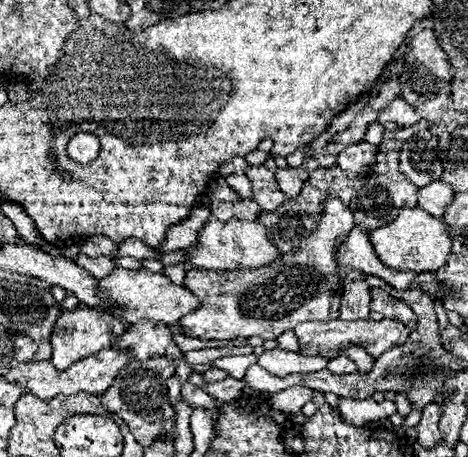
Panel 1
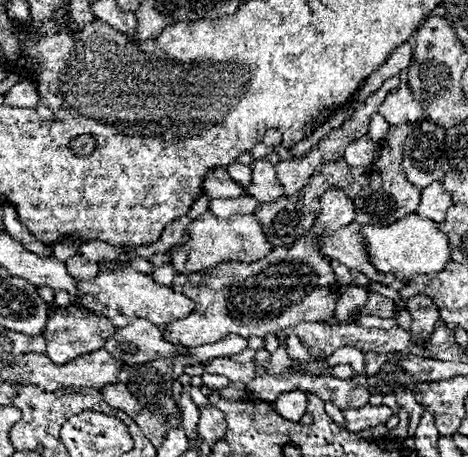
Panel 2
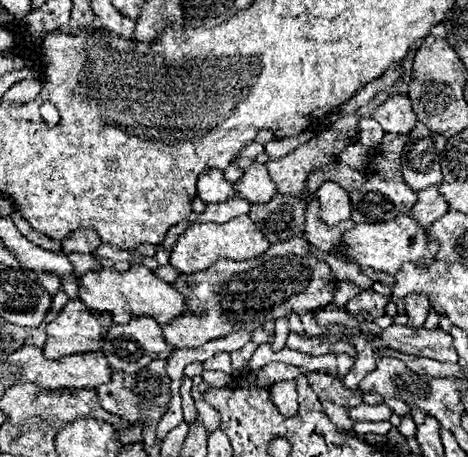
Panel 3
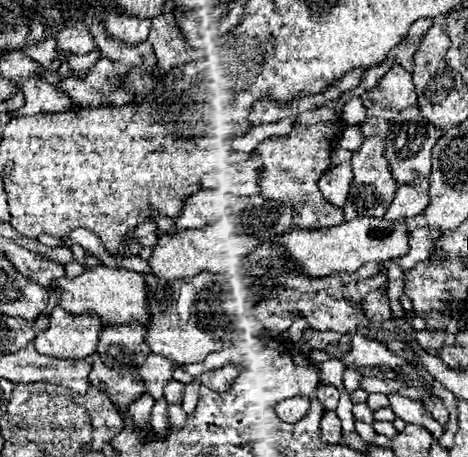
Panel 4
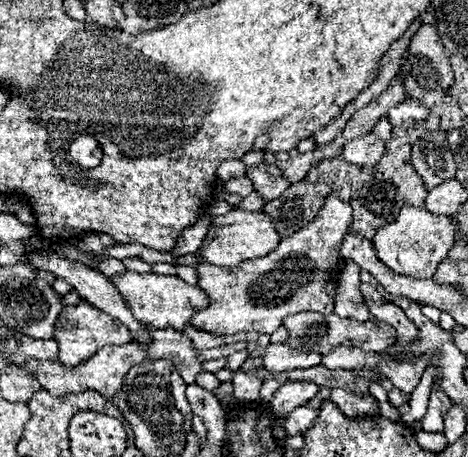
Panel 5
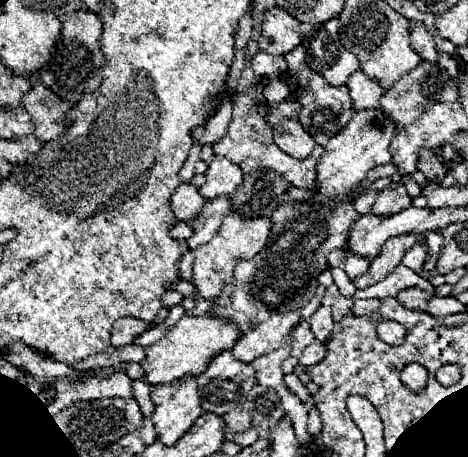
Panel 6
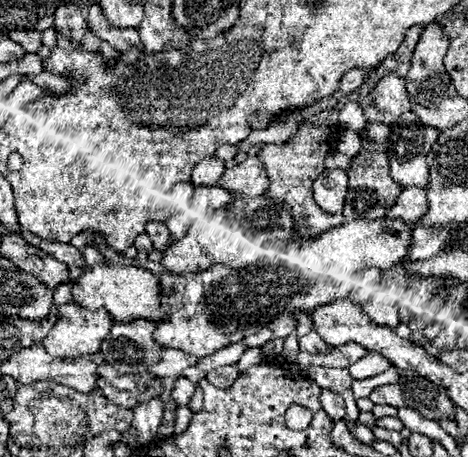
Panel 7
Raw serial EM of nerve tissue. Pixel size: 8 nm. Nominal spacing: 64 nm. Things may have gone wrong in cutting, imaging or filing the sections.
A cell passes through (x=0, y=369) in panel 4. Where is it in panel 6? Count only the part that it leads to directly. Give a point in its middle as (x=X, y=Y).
(x=205, y=437)

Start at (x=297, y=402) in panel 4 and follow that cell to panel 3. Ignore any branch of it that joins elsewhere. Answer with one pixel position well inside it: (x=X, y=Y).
(x=284, y=397)

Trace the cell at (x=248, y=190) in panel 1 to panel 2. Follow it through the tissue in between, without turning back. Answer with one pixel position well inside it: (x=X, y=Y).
(x=240, y=173)

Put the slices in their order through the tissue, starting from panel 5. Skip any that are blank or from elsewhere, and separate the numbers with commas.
5, 1, 2, 3, 6, 7, 4

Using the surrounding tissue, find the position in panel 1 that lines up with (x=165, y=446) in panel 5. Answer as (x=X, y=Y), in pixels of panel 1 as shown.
(x=163, y=443)

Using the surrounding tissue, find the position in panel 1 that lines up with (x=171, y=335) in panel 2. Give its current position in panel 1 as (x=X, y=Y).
(x=172, y=331)

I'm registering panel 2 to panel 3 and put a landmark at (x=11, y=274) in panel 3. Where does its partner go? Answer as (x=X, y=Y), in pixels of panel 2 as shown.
(x=1, y=279)

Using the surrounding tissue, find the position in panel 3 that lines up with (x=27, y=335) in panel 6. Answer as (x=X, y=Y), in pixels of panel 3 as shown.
(x=3, y=176)

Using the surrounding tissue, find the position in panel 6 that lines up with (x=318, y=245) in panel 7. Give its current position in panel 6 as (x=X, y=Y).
(x=317, y=186)

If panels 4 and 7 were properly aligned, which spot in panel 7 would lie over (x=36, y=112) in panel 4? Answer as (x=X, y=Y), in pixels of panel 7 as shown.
(x=27, y=105)

